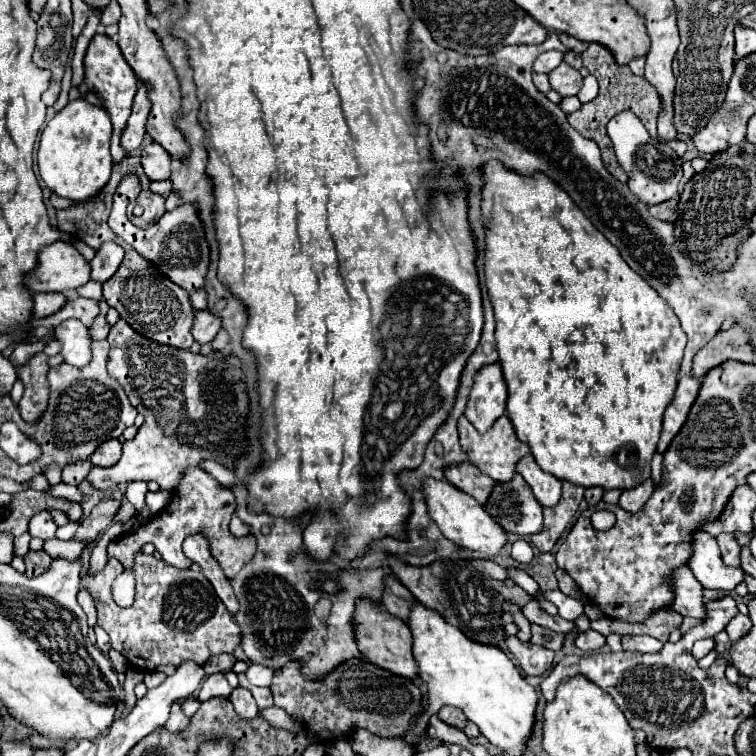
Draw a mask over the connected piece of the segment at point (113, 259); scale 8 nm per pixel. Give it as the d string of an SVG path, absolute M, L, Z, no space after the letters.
M114 241L104 243L100 247L100 251L96 251L96 257L90 261L92 279L96 279L100 283L108 281L114 275L114 271L120 267L122 259L124 259L124 249L118 243L114 243Z

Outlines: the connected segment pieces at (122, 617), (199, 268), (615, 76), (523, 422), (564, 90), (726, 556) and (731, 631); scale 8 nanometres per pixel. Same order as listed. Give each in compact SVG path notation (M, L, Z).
M136 553L136 599L132 607L118 607L112 601L110 583L124 571L118 559L108 559L106 567L92 579L84 575L82 589L86 589L98 609L98 625L110 635L112 647L126 657L126 661L142 671L160 671L172 675L184 659L192 659L202 665L208 657L220 653L232 653L240 645L240 629L230 617L228 609L202 573L190 569L176 569L154 555Z
M114 205L108 223L116 235L120 235L136 251L140 251L140 255L146 261L150 261L156 267L156 271L160 271L166 279L172 279L178 287L186 289L188 293L204 287L210 253L204 229L200 227L200 219L196 219L196 207L180 205L174 211L164 213L152 227L138 229L136 225L130 223L130 219L126 219L126 205Z
M590 43L588 49L582 53L582 59L584 59L584 67L586 67L590 73L594 73L594 75L598 77L600 93L598 93L598 97L596 97L594 101L590 101L590 103L582 105L578 111L570 113L570 115L568 115L568 121L570 121L570 125L572 125L578 133L582 133L584 137L588 137L588 139L592 139L592 141L596 141L596 143L600 145L600 149L602 149L602 159L604 159L606 169L608 169L618 181L626 181L626 179L628 179L626 171L616 171L616 159L606 159L606 151L612 149L612 141L610 141L610 137L608 137L608 133L606 133L604 127L606 127L606 123L608 123L616 113L620 113L620 111L632 111L636 117L640 117L640 121L646 125L646 129L652 129L652 135L658 137L658 133L656 133L656 117L658 117L658 113L660 113L660 99L658 99L658 95L656 95L656 89L654 89L646 79L632 75L628 67L618 67L618 65L614 63L612 53L610 53L606 47L602 47L602 45L598 45L598 43L596 43L596 45Z
M496 161L484 165L484 181L486 181L486 185L484 185L484 191L482 191L482 215L484 215L484 221L486 221L486 227L488 227L488 233L486 233L486 287L488 287L490 301L494 305L496 345L498 345L498 353L500 353L500 365L502 365L502 371L504 371L504 379L506 379L506 385L508 385L506 413L512 419L512 425L516 429L518 439L522 443L530 445L532 455L534 455L534 459L536 459L536 463L540 465L542 471L552 473L554 477L558 477L562 481L570 481L570 483L576 483L576 485L582 485L582 487L602 487L602 489L622 489L622 491L644 483L646 479L650 479L650 461L652 461L652 455L656 453L656 445L658 445L658 439L660 439L662 415L664 415L666 407L672 403L674 391L676 391L676 385L678 385L680 361L682 361L682 353L684 353L684 347L686 347L686 335L680 327L680 321L676 319L676 315L672 315L672 311L668 311L668 307L664 307L664 301L660 299L660 295L656 295L656 291L652 291L652 287L648 287L648 283L640 275L636 275L636 271L632 271L628 267L628 263L624 263L624 259L620 257L616 247L612 247L604 239L604 235L600 235L600 231L596 231L596 227L592 227L590 219L568 199L568 195L564 195L564 191L560 191L560 187L556 187L556 183L548 183L548 179L544 179L544 175L536 175L536 179L524 179L522 175L516 175L514 171L504 171L504 167L500 167L500 163L496 163Z
M560 63L550 75L550 85L554 91L558 91L562 97L570 97L570 95L578 95L584 77L580 75L580 71L568 67L566 63Z
M730 533L718 535L718 545L722 551L722 559L728 567L740 567L740 545L736 543L736 537Z
M738 613L736 619L732 619L732 623L728 623L728 627L726 627L726 631L728 631L728 635L730 635L730 641L742 639L750 629L752 629L750 619L748 619L746 615L740 615L740 613Z

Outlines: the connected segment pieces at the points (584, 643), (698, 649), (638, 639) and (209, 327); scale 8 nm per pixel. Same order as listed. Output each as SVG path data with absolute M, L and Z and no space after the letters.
M588 629L588 631L584 631L584 633L580 633L580 635L576 635L576 647L580 649L580 651L598 651L598 649L602 649L604 647L604 635L600 635L598 631L592 631L592 629Z
M710 639L696 641L694 647L692 647L692 655L694 655L694 659L702 659L702 657L708 655L712 649L714 649L714 641L710 641Z
M624 635L622 637L622 647L624 651L638 651L638 653L658 653L662 649L662 641L654 639L654 637L648 637L648 635L636 635L636 637L630 637L630 635Z
M196 311L194 325L192 325L194 341L198 341L200 345L210 343L218 331L220 331L220 319L212 319L212 315L208 315L208 311Z

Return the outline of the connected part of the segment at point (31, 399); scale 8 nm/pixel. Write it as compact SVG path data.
M44 353L34 355L24 367L18 369L18 377L24 383L24 395L20 399L20 415L26 423L38 423L48 407L50 387L46 381L48 357Z

